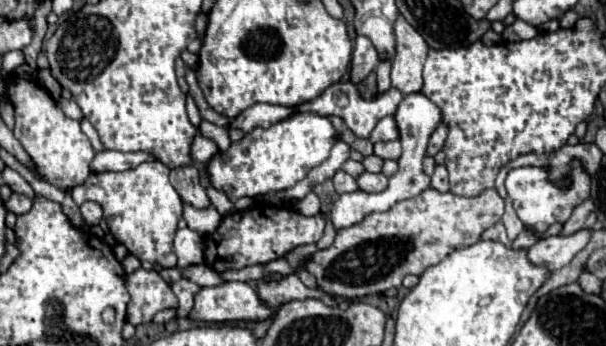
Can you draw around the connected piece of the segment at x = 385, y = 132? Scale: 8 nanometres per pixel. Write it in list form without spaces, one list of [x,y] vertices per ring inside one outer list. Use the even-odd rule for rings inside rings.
[[[383,118],[381,122],[377,122],[377,126],[373,128],[369,140],[375,144],[375,142],[381,142],[381,140],[397,140],[399,134],[397,134],[397,126],[393,122],[393,118]]]

